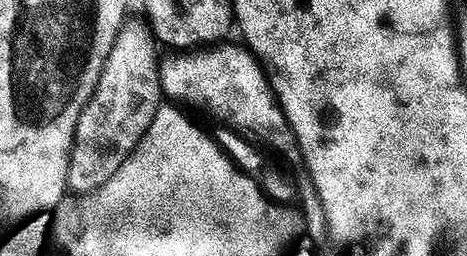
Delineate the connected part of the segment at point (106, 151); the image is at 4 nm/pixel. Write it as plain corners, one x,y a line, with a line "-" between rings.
126,25
120,29
118,37
109,50
109,58
101,70
99,85
93,90
89,102
81,110
81,118
77,118
75,137
71,147
71,157
67,167
67,188
76,194
93,192
112,178
118,167
129,157
131,151
141,141
148,131
149,122
155,121
161,103
161,89
159,86
159,65
161,56
155,53
157,41
146,25

